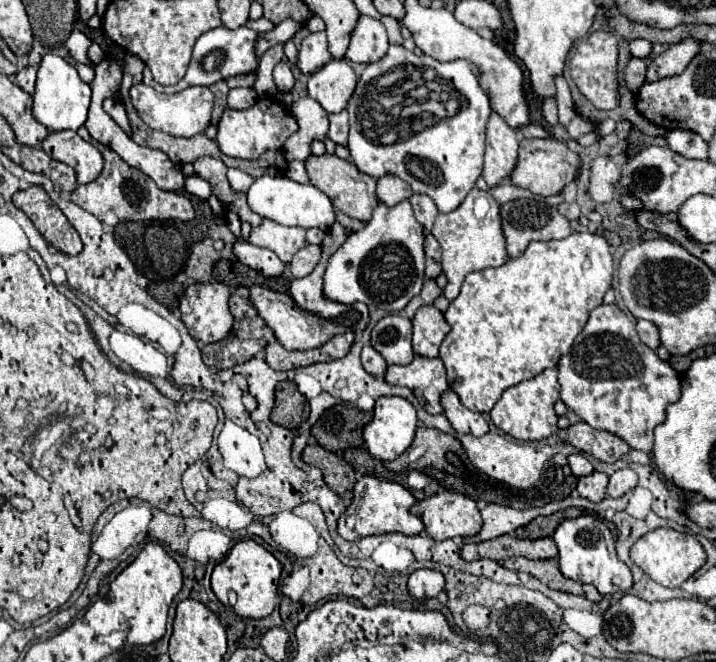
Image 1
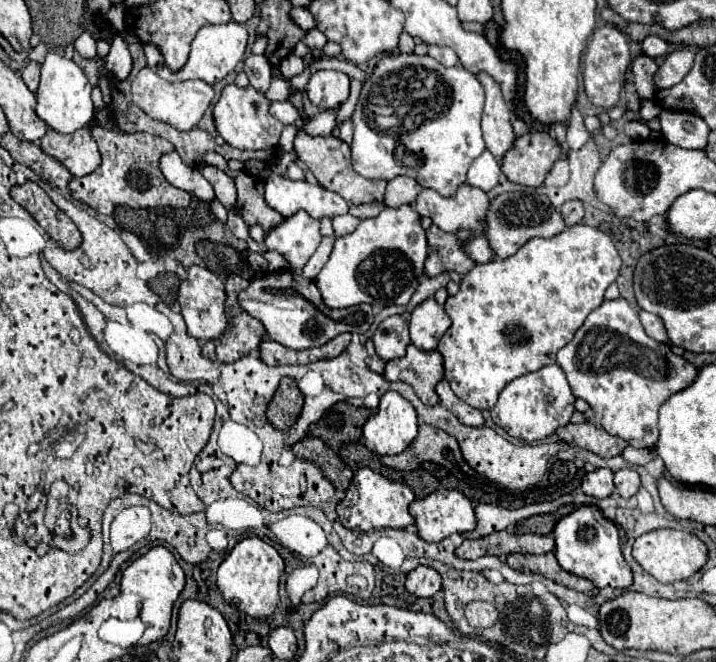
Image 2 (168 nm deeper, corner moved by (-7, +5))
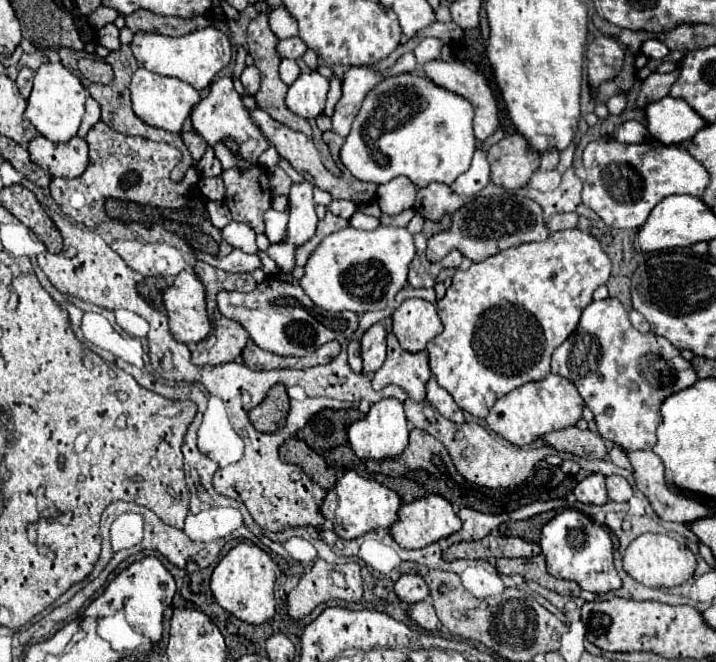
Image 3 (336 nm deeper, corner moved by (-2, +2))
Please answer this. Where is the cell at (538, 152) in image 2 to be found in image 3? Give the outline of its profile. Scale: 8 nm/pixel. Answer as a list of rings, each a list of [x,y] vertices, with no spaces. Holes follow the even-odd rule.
[[[511,134],[487,150],[491,166],[491,182],[495,186],[515,190],[527,184],[539,168],[539,154],[531,152],[521,134]]]

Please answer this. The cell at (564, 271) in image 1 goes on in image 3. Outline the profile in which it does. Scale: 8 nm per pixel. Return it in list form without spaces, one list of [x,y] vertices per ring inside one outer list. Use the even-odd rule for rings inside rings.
[[[579,228],[549,234],[543,242],[529,242],[501,250],[499,254],[473,264],[467,272],[457,270],[447,294],[437,302],[443,332],[427,344],[429,366],[437,384],[453,396],[461,410],[485,418],[501,396],[527,382],[543,380],[549,374],[553,350],[577,328],[581,312],[593,300],[591,296],[595,288],[607,282],[609,272],[611,262],[601,250],[597,238]]]

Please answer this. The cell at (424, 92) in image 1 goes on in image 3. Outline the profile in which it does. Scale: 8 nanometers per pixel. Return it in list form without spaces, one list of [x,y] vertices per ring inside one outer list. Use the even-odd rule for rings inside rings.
[[[399,74],[389,76],[367,94],[359,114],[353,120],[353,128],[345,138],[345,144],[341,146],[339,158],[357,180],[387,184],[397,176],[407,176],[415,186],[423,188],[429,182],[451,184],[459,174],[467,172],[475,152],[475,142],[477,140],[473,136],[473,106],[465,98],[435,86],[425,76]]]

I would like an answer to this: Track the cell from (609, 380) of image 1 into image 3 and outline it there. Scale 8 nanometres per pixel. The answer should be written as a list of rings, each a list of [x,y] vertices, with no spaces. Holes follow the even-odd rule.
[[[617,298],[593,300],[581,314],[581,320],[575,332],[553,352],[551,372],[569,378],[579,394],[583,396],[587,408],[593,412],[597,430],[603,438],[613,440],[625,450],[651,450],[657,442],[655,430],[659,426],[659,406],[663,400],[679,390],[685,390],[697,382],[697,374],[689,360],[681,356],[667,338],[655,334],[637,332],[631,322],[627,310],[621,306]]]

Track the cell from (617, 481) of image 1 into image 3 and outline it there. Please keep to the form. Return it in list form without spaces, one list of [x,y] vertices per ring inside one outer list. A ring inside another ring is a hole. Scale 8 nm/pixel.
[[[607,476],[607,496],[615,502],[627,502],[633,496],[633,490],[623,476]]]

